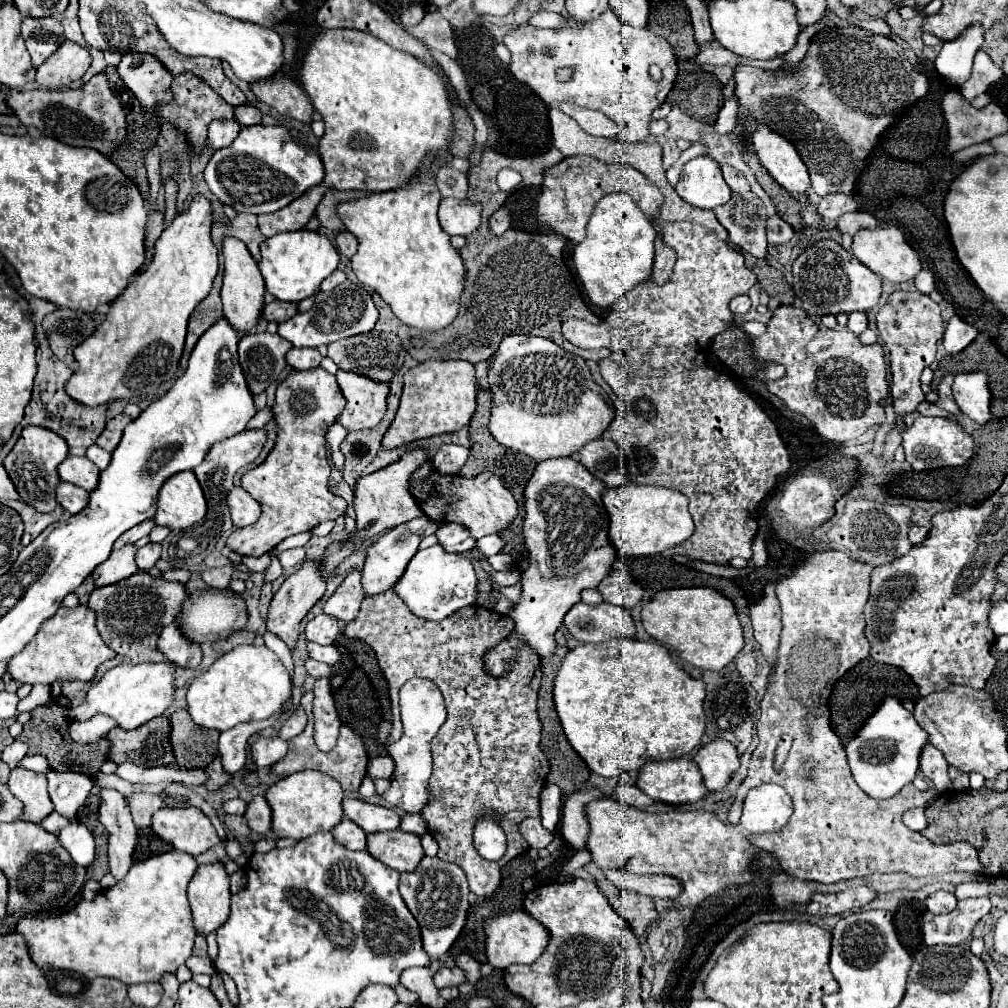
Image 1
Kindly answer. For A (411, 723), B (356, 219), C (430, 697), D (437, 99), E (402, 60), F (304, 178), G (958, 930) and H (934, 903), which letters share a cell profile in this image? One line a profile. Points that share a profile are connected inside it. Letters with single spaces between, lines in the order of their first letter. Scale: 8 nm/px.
A C
B
D E
F
G
H

